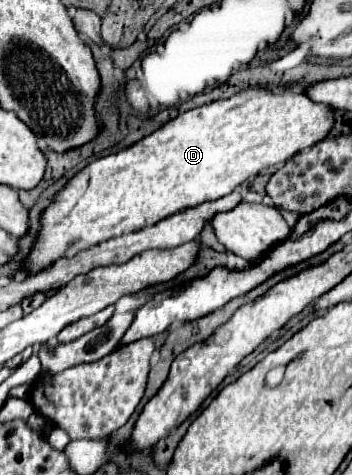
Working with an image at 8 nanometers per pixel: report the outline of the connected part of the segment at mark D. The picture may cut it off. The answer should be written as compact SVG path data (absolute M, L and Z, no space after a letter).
M298 84L292 90L244 90L228 100L204 104L176 116L132 146L90 162L60 188L50 206L40 214L36 242L20 264L20 272L32 276L50 268L58 258L72 258L72 254L80 254L92 246L98 246L100 242L152 226L154 222L160 222L182 208L222 198L238 184L258 176L262 170L280 166L296 152L314 146L318 140L326 138L334 118L330 108L314 104L304 96L304 86L306 84Z

